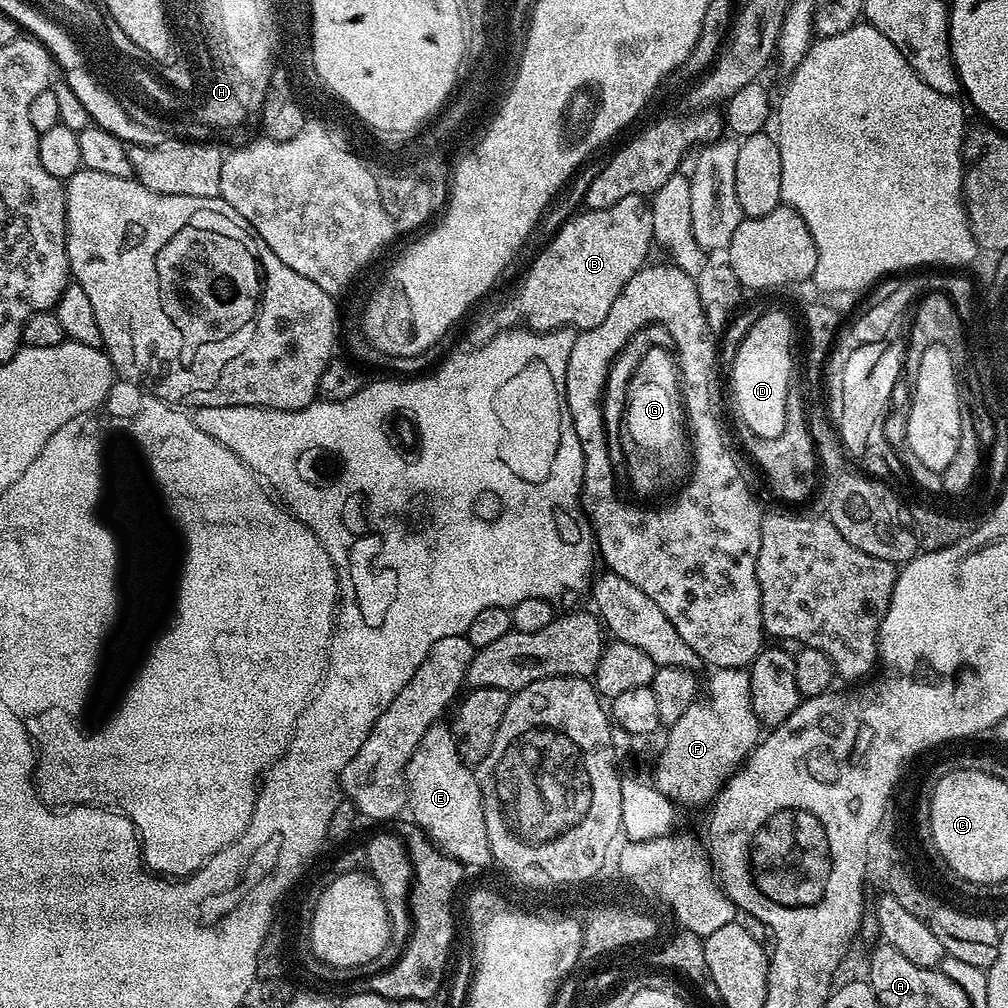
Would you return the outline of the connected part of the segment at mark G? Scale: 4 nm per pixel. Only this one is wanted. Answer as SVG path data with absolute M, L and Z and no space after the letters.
M649 345L646 355L627 384L626 406L623 412L623 422L619 434L619 442L624 454L624 470L628 472L631 488L640 496L650 496L668 481L680 475L684 468L684 460L688 458L686 440L686 417L683 409L683 399L679 396L680 375L679 363L675 355L667 348Z

